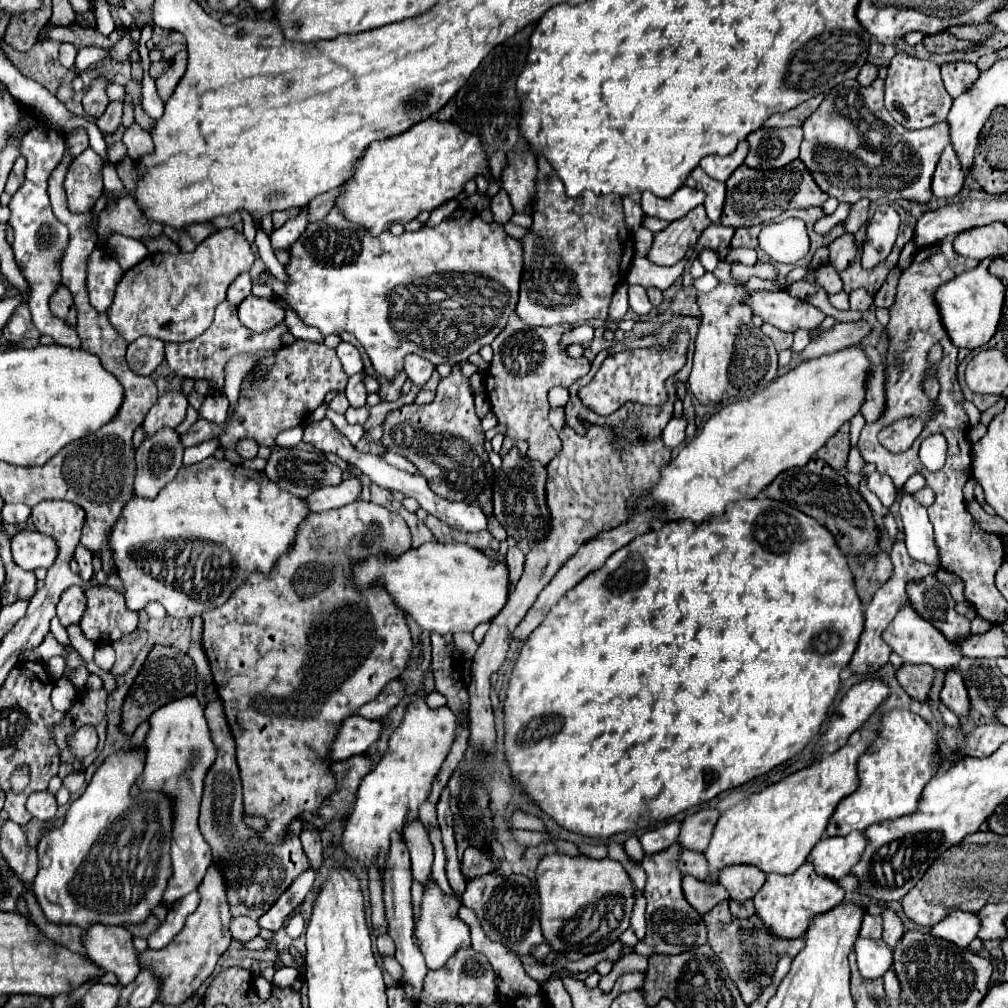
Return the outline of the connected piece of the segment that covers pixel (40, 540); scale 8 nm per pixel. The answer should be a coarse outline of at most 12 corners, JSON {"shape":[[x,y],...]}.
{"shape":[[34,530],[10,538],[14,562],[22,570],[50,568],[54,540]]}

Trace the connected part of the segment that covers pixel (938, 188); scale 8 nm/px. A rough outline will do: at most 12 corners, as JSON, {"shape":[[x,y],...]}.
{"shape":[[946,146],[932,176],[932,194],[952,198],[964,176]]}

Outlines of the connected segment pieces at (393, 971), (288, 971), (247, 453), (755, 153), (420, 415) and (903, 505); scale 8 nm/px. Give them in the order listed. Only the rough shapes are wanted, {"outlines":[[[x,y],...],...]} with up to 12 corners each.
{"outlines":[[[382,956],[386,972],[400,982],[402,966],[394,956]],[[290,966],[278,968],[272,984],[288,988],[298,978],[298,970]],[[242,440],[236,452],[246,460],[258,454],[256,440]],[[760,128],[744,164],[784,168],[798,158],[802,128]],[[458,364],[434,402],[384,418],[382,446],[438,496],[490,518],[494,470]],[[902,488],[908,554],[940,564],[926,508]]]}

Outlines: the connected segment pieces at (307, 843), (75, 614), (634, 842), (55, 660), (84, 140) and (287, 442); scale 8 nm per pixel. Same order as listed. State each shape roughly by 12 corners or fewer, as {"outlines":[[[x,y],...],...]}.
{"outlines":[[[302,830],[300,840],[312,868],[322,864],[322,842],[316,830]],[[68,588],[58,602],[64,628],[80,624],[86,610],[86,594]],[[630,836],[624,843],[629,858],[642,863],[644,852],[636,836]],[[54,656],[45,662],[53,680],[61,678],[64,659]],[[74,130],[64,138],[70,156],[88,148],[86,130]],[[303,427],[285,430],[276,437],[276,445],[295,447],[303,437]]]}

